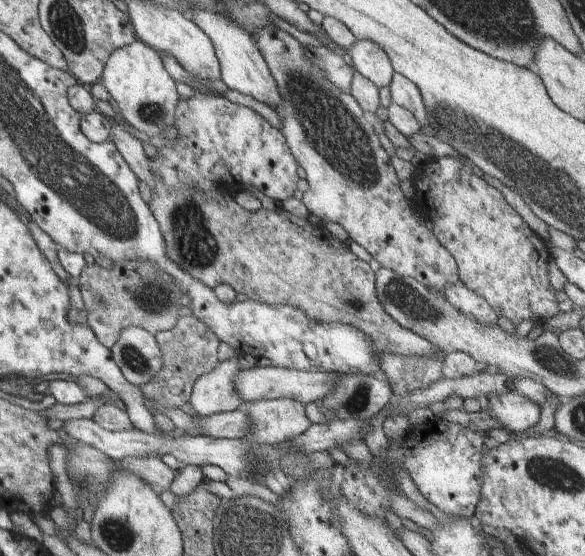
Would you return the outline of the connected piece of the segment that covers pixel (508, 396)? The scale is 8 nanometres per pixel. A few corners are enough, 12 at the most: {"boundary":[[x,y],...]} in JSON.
{"boundary":[[515,391],[490,395],[485,409],[515,433],[538,423],[541,405]]}

